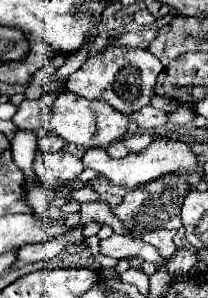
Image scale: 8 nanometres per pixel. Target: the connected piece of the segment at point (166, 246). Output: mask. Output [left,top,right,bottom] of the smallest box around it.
[143,230,175,258]

